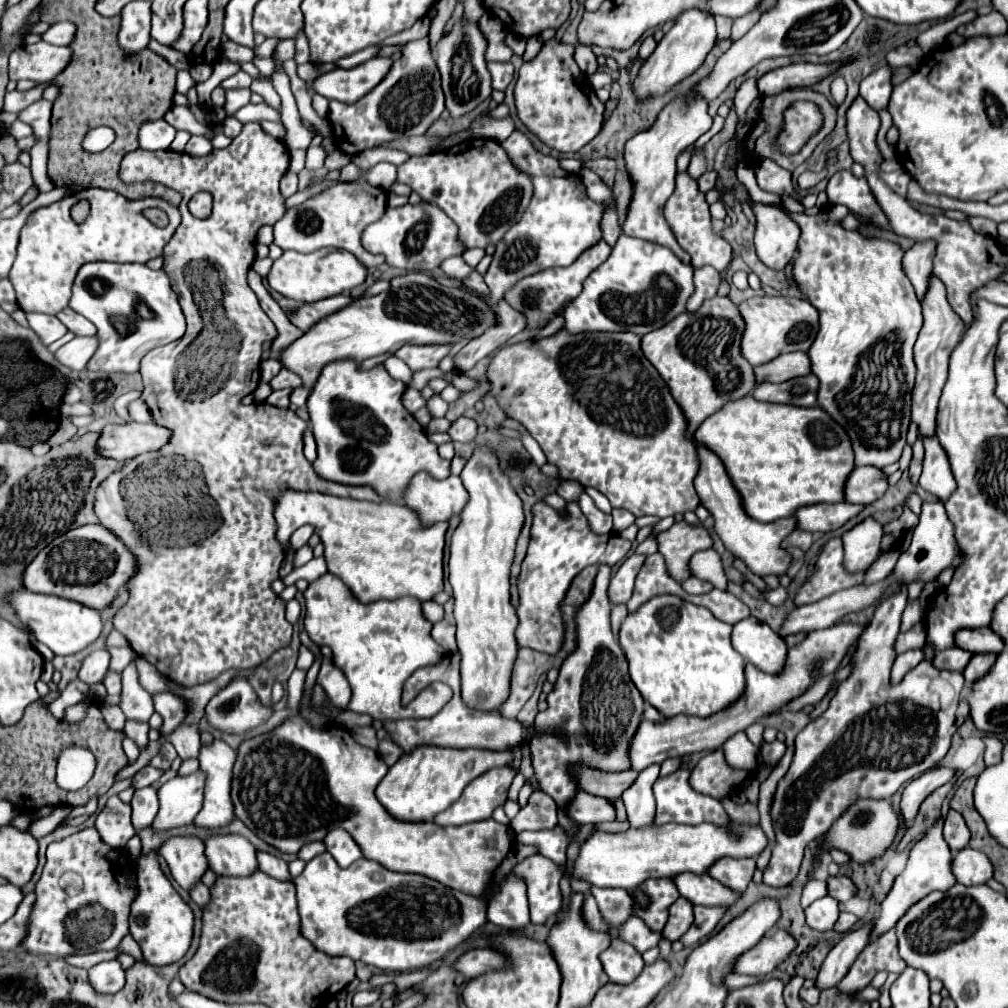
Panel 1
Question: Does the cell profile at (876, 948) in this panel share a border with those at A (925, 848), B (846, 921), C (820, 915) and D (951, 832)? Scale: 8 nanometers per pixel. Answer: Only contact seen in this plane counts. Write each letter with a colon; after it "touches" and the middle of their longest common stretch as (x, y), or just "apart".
A: touches (883, 932)
B: apart
C: apart
D: apart

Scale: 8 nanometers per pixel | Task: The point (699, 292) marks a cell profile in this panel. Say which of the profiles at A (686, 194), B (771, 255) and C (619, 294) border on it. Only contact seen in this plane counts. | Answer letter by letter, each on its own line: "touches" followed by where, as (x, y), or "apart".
A: touches (709, 265)
B: apart
C: touches (693, 288)

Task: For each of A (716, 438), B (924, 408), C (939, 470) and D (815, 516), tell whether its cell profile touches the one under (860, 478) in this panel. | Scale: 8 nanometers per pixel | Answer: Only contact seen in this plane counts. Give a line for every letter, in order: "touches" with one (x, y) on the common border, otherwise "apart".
A: touches (844, 483)
B: apart
C: apart
D: touches (854, 503)

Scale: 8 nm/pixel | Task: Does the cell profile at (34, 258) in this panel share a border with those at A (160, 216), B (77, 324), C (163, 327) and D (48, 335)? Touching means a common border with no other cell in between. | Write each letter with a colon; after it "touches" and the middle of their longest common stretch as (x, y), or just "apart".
A: touches (151, 221)
B: touches (61, 309)
C: touches (96, 261)
D: touches (41, 312)

